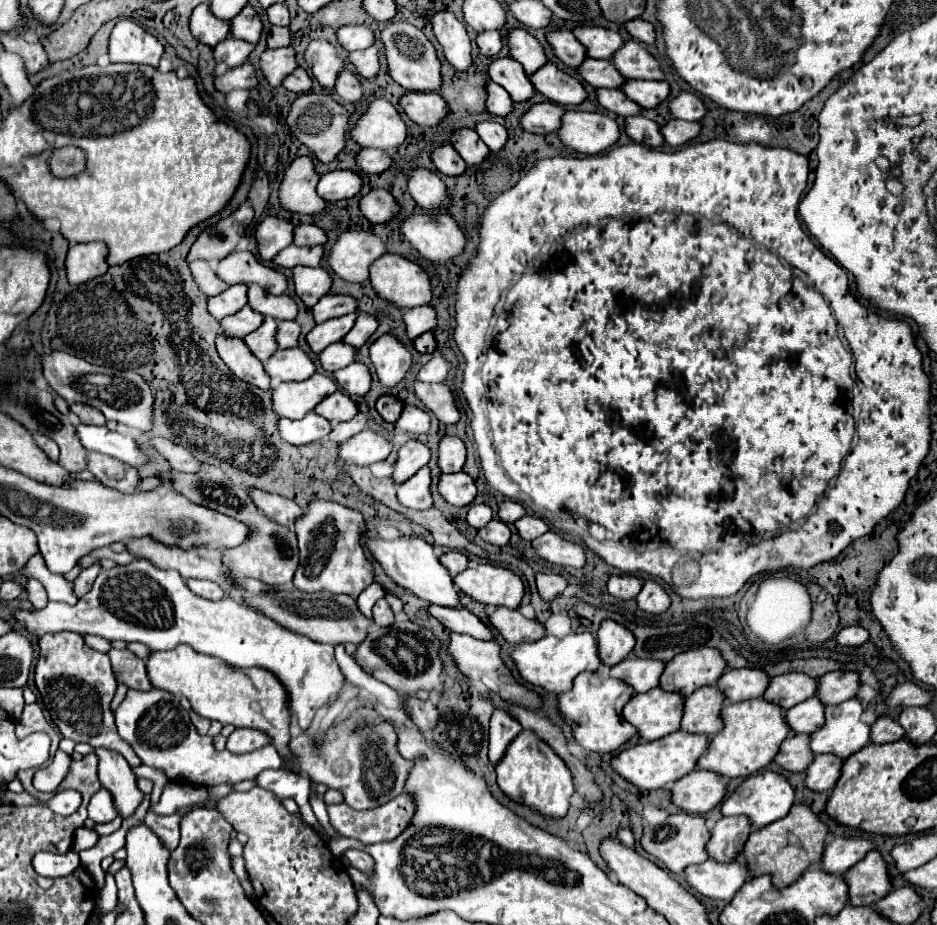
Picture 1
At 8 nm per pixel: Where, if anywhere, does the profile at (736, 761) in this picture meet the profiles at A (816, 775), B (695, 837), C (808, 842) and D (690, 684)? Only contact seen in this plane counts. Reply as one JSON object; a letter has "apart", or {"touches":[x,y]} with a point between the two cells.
{"A":"apart","B":"apart","C":"apart","D":"apart"}

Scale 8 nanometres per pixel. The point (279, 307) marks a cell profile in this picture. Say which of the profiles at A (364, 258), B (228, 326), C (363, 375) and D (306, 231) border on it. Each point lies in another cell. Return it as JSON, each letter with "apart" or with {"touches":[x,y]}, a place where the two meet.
{"A":"apart","B":{"touches":[255,310]},"C":"apart","D":"apart"}

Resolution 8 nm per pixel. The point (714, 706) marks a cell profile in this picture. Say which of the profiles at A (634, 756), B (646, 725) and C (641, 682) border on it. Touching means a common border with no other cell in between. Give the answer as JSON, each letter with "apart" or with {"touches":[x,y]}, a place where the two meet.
{"A":{"touches":[694,732]},"B":{"touches":[682,713]},"C":"apart"}

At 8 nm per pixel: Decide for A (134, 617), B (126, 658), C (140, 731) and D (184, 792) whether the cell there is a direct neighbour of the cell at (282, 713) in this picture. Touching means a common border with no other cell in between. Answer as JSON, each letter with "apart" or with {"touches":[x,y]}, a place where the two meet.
{"A":{"touches":[233,666]},"B":{"touches":[148,676]},"C":{"touches":[278,753]},"D":"apart"}

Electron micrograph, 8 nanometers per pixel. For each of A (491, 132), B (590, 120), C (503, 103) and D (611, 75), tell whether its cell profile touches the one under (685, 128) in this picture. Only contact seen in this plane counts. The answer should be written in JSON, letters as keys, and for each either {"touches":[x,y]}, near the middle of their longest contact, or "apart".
{"A":"apart","B":"apart","C":"apart","D":"apart"}

